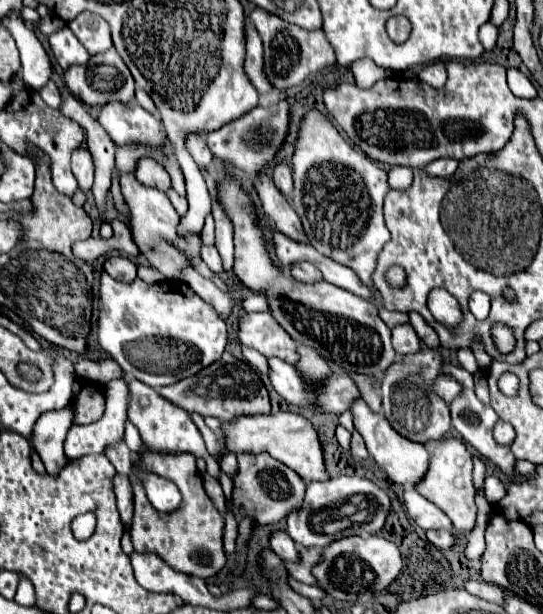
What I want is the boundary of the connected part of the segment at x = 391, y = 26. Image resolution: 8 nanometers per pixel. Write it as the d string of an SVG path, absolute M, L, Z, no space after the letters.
M391 17L387 21L387 33L395 43L403 43L403 41L409 39L411 23L405 17Z

